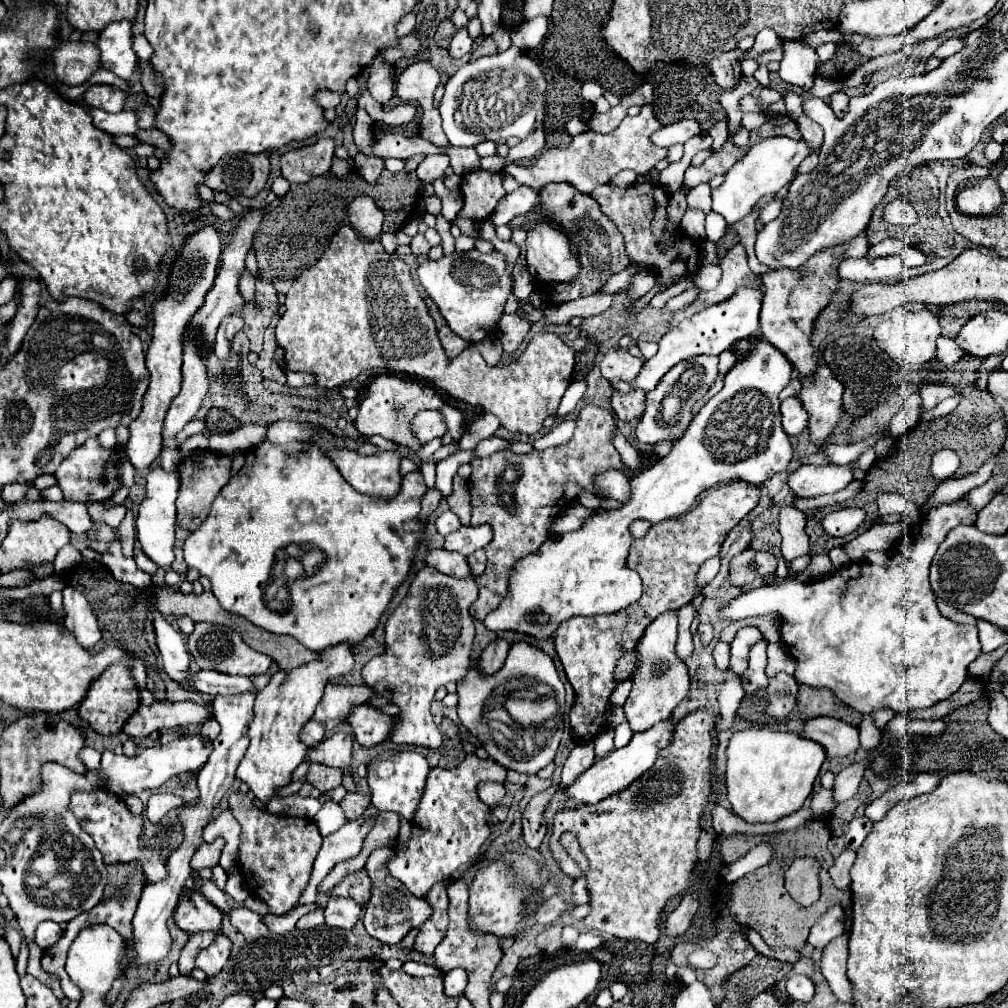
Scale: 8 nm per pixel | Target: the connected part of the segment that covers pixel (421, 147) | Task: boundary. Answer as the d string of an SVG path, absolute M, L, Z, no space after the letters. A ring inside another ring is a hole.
M386 133L382 139L372 139L370 143L372 155L378 159L386 157L398 157L398 159L408 159L412 155L432 155L432 153L444 153L444 149L432 145L430 141L422 139L420 135L416 137L404 137L402 133Z

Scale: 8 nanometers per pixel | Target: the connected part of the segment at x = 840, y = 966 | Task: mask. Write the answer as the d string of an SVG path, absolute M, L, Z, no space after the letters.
M844 933L842 937L834 939L828 947L824 947L820 969L822 969L822 975L826 977L832 993L838 997L838 1001L852 1003L854 991L852 991L852 983L846 975L846 959L848 959L848 935Z

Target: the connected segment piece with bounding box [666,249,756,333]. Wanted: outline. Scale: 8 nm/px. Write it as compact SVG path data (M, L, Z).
M730 249L726 251L726 255L720 261L720 269L722 269L722 281L718 283L716 289L712 291L700 291L698 299L682 310L676 312L673 319L667 324L666 333L678 326L682 319L689 318L696 311L716 305L720 301L726 301L726 297L734 295L734 289L738 285L744 285L748 281L754 281L756 277L752 275L752 271L748 269L748 255L746 249Z

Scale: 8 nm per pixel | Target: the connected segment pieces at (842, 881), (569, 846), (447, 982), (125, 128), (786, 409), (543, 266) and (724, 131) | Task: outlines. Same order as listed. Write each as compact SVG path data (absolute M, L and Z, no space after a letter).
M846 849L844 853L840 853L840 857L830 867L830 877L838 889L844 889L844 891L850 889L850 883L852 883L850 869L854 865L854 859L856 859L856 853L852 849Z
M564 833L562 835L562 847L564 847L564 851L578 863L578 867L582 869L582 871L586 871L588 869L588 861L586 861L586 857L584 857L584 853L580 851L580 845L578 845L578 841L576 841L576 837L572 835L572 833Z
M462 967L450 969L444 975L444 989L446 989L446 995L450 995L450 997L456 997L456 995L464 993L466 983L468 983L468 975L466 975L466 971Z
M90 107L94 117L94 125L110 135L136 135L138 127L138 113L136 111L122 111L122 113L106 113L102 109Z
M798 397L784 399L780 411L782 411L782 427L790 437L802 433L808 427L808 413L804 411Z
M538 223L528 231L528 269L540 281L572 281L580 263L570 253L568 237L548 223Z
M728 117L720 119L720 121L710 129L710 135L712 135L712 139L714 139L712 151L718 151L718 149L728 141Z

